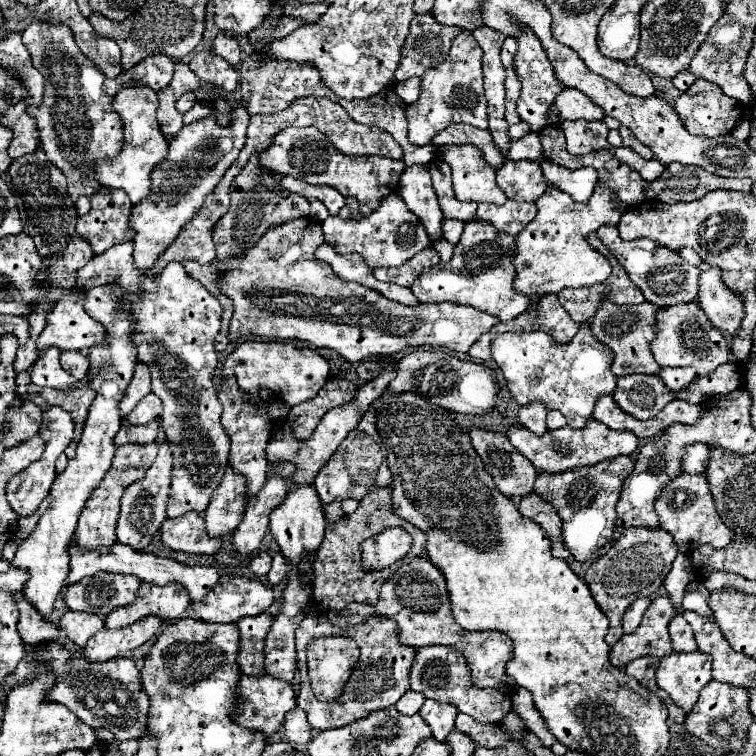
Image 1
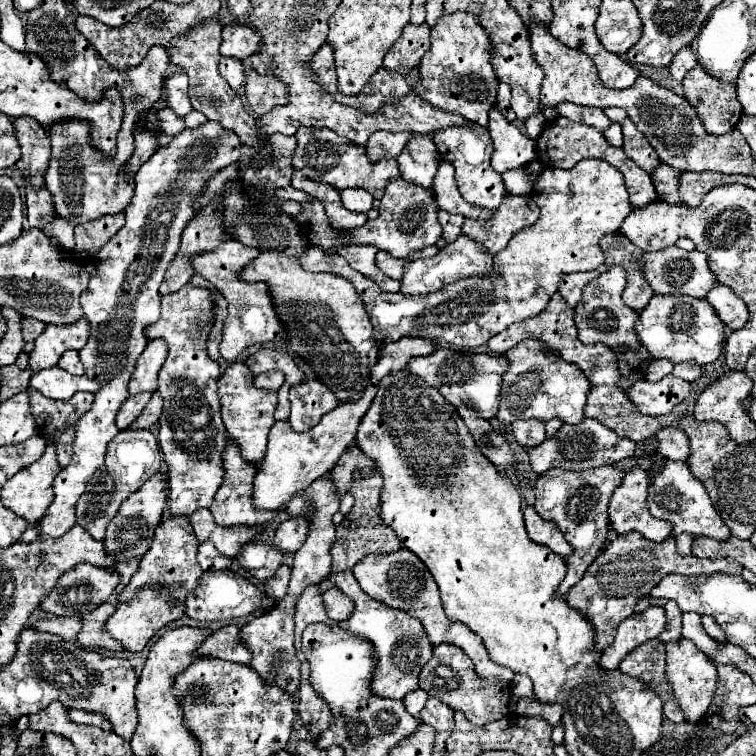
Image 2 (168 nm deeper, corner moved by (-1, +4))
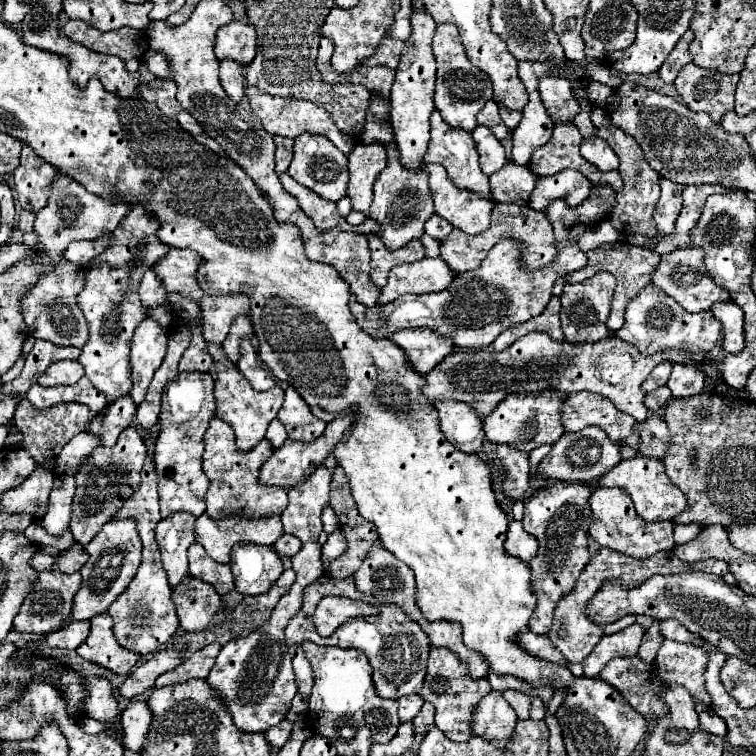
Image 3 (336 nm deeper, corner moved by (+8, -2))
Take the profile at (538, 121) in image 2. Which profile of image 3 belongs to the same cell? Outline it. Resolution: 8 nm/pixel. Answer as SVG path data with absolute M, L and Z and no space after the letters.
M500 105L500 117L506 123L506 127L514 129L520 123L520 119L522 119L522 111L506 109L504 105Z

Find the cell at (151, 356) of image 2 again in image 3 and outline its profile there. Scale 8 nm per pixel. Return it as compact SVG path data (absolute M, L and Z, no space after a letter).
M146 317L134 331L132 339L132 351L130 351L130 361L132 361L132 391L130 397L136 405L140 405L146 397L148 385L154 377L154 371L162 365L162 359L166 357L166 331L154 323L154 319Z

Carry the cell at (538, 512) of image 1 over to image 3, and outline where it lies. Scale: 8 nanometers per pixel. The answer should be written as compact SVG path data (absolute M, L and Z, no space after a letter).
M510 521L504 551L508 555L514 555L514 557L522 559L522 561L530 561L534 557L534 553L538 551L538 541L522 529L520 521Z

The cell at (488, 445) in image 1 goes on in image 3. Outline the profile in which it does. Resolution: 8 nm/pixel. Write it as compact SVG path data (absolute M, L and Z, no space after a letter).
M436 399L432 405L438 411L442 431L450 443L466 453L476 453L484 441L482 419L466 403Z

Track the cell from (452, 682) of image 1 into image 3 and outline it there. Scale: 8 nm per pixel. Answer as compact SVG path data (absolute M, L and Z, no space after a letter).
M438 647L432 649L428 655L428 675L424 681L424 687L420 691L420 695L424 697L424 701L432 703L436 709L436 727L450 737L452 741L466 741L472 737L470 731L470 721L472 721L472 711L474 705L490 693L490 683L486 677L482 679L472 679L468 673L466 663L462 663L458 659L458 655L454 655L454 651L446 649L446 647Z

